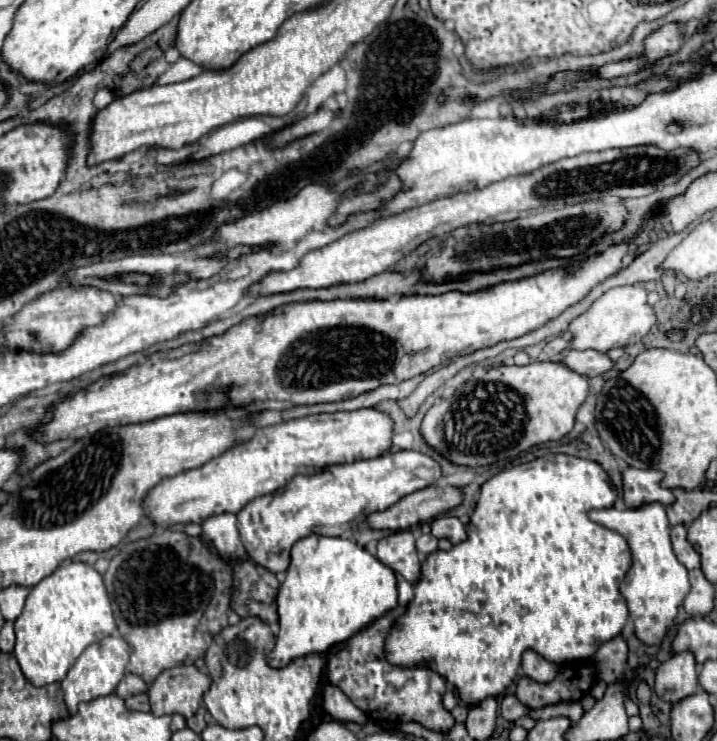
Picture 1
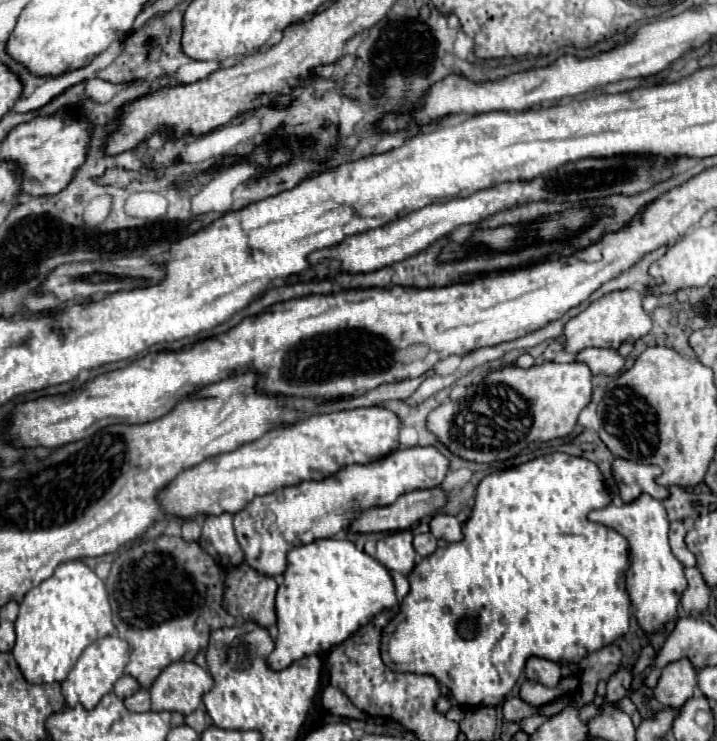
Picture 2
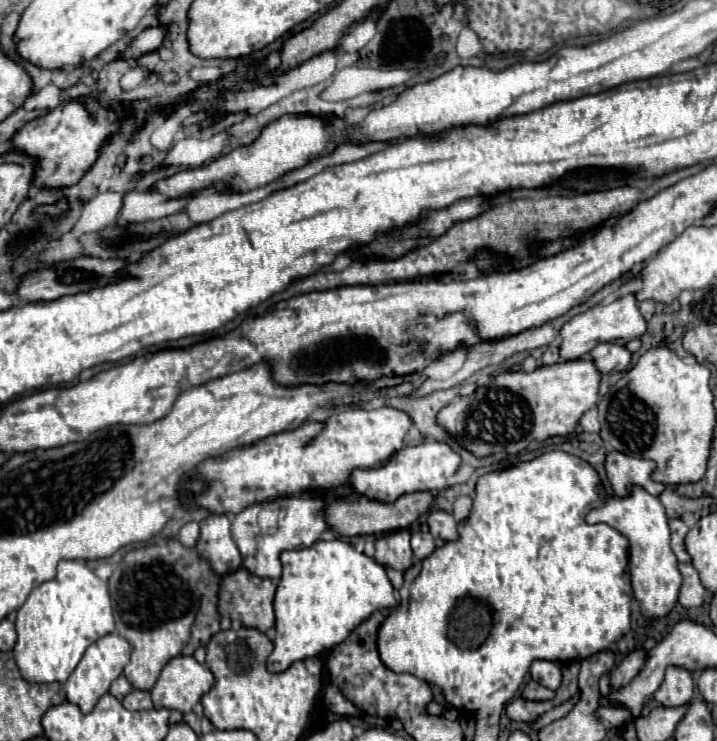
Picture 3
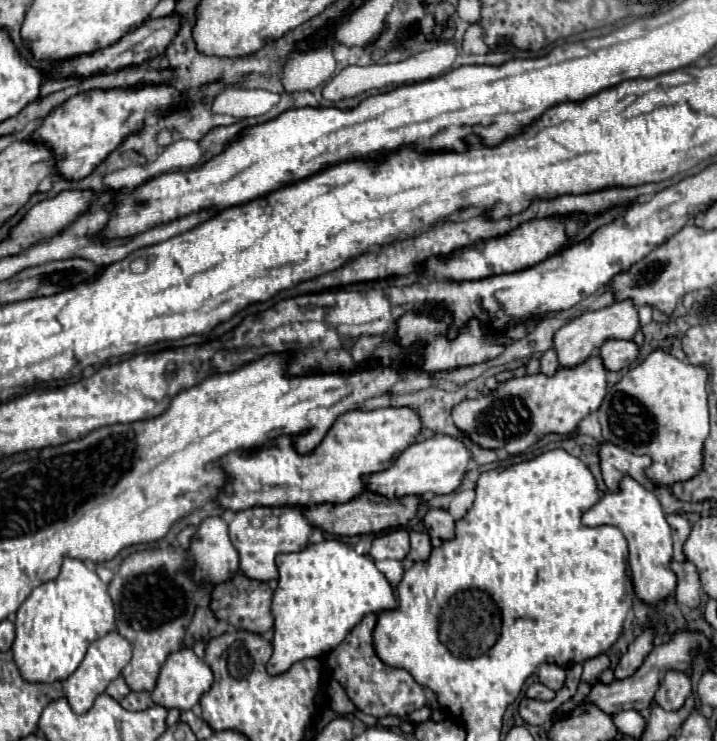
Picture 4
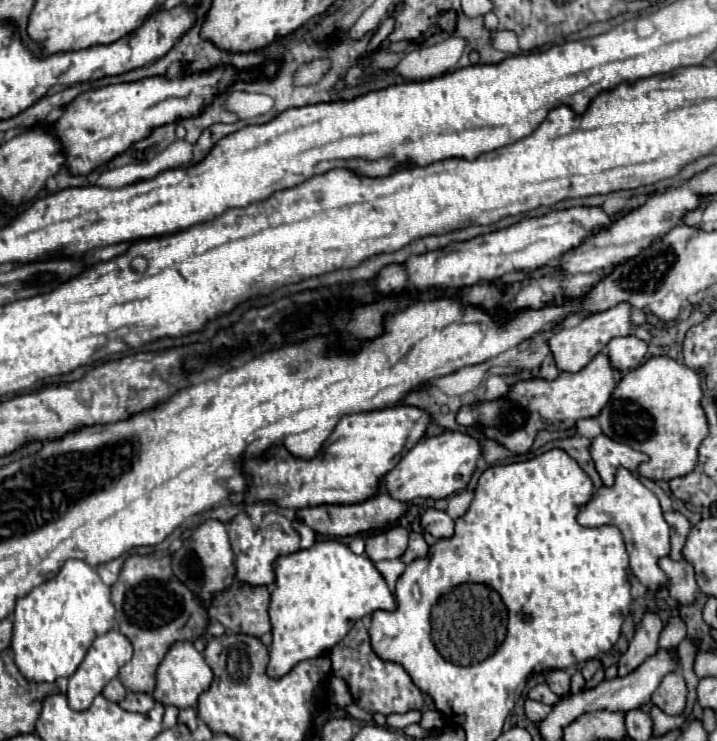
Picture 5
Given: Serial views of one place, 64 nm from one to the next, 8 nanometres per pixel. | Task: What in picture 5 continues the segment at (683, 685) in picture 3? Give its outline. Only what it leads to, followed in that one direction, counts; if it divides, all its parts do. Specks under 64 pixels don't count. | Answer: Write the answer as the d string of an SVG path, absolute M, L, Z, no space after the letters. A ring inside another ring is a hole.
M670 672L652 694L652 704L668 716L680 716L686 710L686 682L680 672Z

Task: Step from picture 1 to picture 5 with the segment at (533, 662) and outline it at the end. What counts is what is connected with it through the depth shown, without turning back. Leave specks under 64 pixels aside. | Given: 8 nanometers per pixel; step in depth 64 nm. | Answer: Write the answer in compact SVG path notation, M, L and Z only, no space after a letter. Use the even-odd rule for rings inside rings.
M552 670L546 682L552 688L552 692L556 692L558 696L570 696L570 678L572 676L566 670Z

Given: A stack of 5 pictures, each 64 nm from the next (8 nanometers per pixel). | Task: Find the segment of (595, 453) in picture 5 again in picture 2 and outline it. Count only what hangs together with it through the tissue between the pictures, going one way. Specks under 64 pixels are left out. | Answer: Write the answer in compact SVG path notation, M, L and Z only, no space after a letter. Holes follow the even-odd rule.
M614 458L612 474L618 484L620 498L624 502L632 502L640 492L646 492L658 500L664 500L668 496L668 490L656 484L656 476L660 476L662 472L654 464L646 466L646 464L636 464L624 458Z

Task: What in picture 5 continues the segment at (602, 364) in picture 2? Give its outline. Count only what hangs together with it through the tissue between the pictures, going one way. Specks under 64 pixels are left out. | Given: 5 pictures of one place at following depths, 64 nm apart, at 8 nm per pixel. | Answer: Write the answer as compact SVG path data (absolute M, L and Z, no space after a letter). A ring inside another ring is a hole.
M618 336L608 342L608 356L616 370L632 370L640 366L642 358L648 352L648 342L638 336Z

